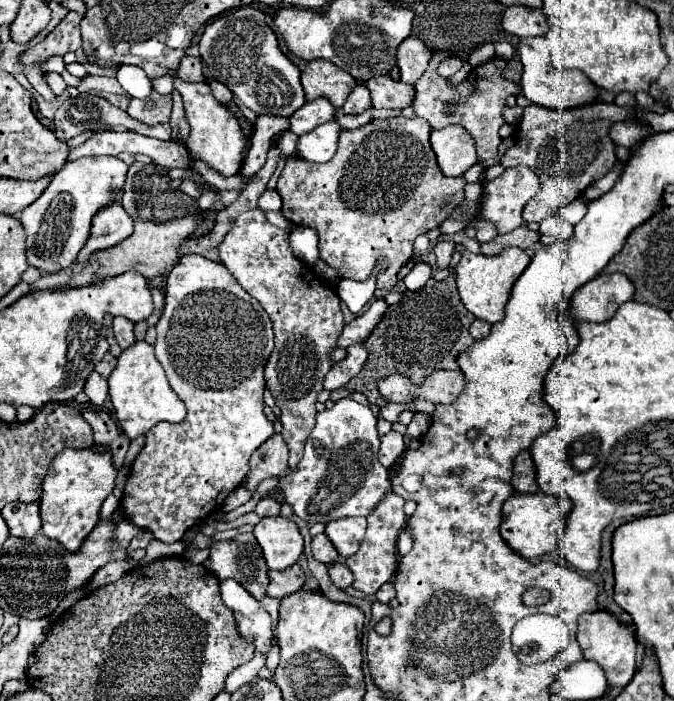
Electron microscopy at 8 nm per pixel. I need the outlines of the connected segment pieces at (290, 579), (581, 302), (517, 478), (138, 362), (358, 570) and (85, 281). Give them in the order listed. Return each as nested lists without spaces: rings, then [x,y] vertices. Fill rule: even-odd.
[[[298,564],[280,572],[268,572],[268,576],[270,576],[270,586],[266,594],[272,598],[284,598],[284,596],[290,596],[292,592],[302,590],[304,578],[306,578],[304,570]]]
[[[600,274],[580,288],[570,302],[572,322],[606,322],[622,302],[634,298],[634,282],[622,274]]]
[[[524,450],[524,452],[520,452],[520,454],[516,456],[512,486],[514,486],[518,492],[538,492],[536,466],[534,466],[534,462],[532,462],[530,450]]]
[[[134,342],[132,348],[122,350],[116,368],[108,376],[108,386],[110,386],[110,400],[118,424],[122,432],[128,434],[130,440],[146,434],[160,420],[182,422],[186,416],[184,402],[170,388],[166,374],[154,356],[154,348],[146,342]]]
[[[386,492],[386,496],[382,496],[382,500],[374,506],[374,510],[368,516],[368,530],[366,530],[366,538],[360,544],[360,550],[356,554],[352,554],[350,558],[346,558],[348,568],[354,574],[354,582],[352,586],[362,590],[366,596],[374,596],[376,590],[386,584],[398,570],[398,534],[400,530],[406,526],[406,514],[404,514],[404,500],[402,496],[398,496],[396,492]]]
[[[196,212],[196,214],[190,214],[190,216],[184,216],[184,218],[176,218],[176,220],[168,220],[168,222],[152,222],[152,220],[136,220],[136,226],[134,226],[134,232],[132,236],[128,236],[124,242],[120,242],[118,246],[112,246],[112,248],[106,248],[106,250],[98,250],[90,256],[90,262],[84,266],[84,268],[78,268],[78,266],[70,266],[62,272],[52,272],[52,274],[44,274],[40,276],[40,280],[36,280],[32,284],[32,290],[52,290],[56,286],[62,286],[62,284],[68,284],[68,286],[88,286],[92,282],[94,276],[118,276],[118,274],[124,274],[128,270],[134,270],[142,276],[146,276],[148,280],[156,278],[156,276],[166,276],[180,260],[180,254],[178,254],[178,248],[182,244],[182,240],[190,238],[196,228],[202,224],[206,212]]]

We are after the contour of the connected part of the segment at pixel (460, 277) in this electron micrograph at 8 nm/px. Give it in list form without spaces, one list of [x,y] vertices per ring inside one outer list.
[[[504,248],[504,252],[500,252],[498,256],[462,252],[462,258],[456,266],[456,282],[458,282],[458,292],[464,306],[476,318],[482,318],[490,324],[500,322],[504,318],[504,308],[510,298],[512,286],[526,270],[528,264],[530,264],[530,256],[520,248]]]

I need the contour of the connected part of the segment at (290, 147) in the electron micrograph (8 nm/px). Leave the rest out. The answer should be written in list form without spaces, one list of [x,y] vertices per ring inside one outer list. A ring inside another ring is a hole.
[[[284,132],[280,138],[278,138],[278,148],[282,148],[282,152],[284,152],[284,156],[290,156],[290,152],[294,152],[294,148],[296,148],[296,144],[298,144],[298,134],[294,134],[294,132]]]

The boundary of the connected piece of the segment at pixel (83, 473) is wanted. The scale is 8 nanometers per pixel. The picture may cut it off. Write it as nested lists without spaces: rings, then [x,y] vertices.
[[[62,450],[44,478],[44,494],[40,500],[42,532],[60,542],[66,550],[78,552],[86,536],[100,520],[100,506],[106,496],[112,494],[116,480],[116,468],[112,466],[112,456],[98,450]]]

